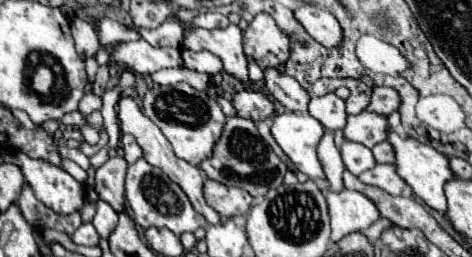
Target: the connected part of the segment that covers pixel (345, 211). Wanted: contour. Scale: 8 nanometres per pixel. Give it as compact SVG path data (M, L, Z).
M343 189L341 193L327 195L331 227L337 233L337 241L355 231L369 229L381 215L377 213L377 205L369 201L363 193Z

